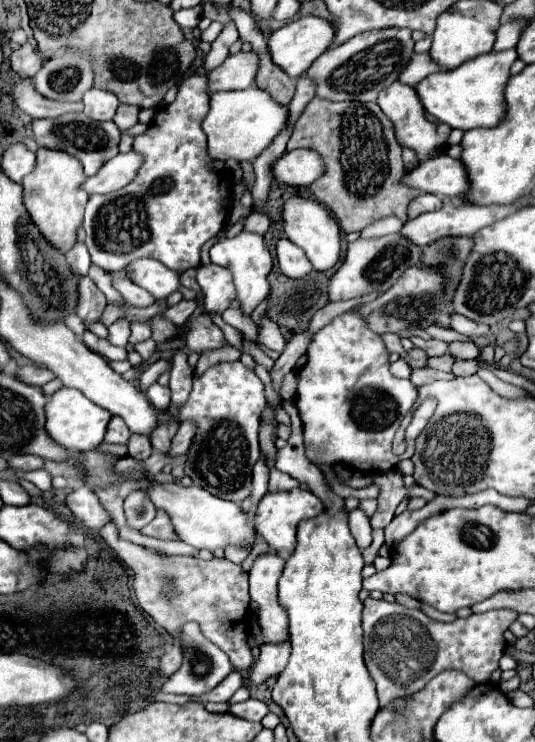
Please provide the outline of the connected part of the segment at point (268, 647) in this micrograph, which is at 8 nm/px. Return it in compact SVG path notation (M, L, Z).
M290 640L278 644L264 644L260 646L260 656L256 664L250 668L250 682L260 684L270 676L278 676L284 670L284 664L290 656Z

